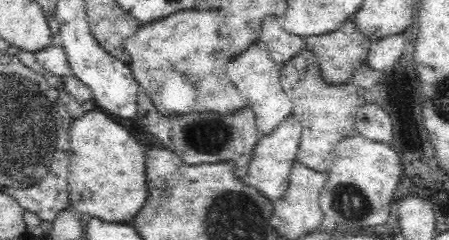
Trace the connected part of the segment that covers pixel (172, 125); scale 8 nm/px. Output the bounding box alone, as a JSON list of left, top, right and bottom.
[136,93,260,175]

